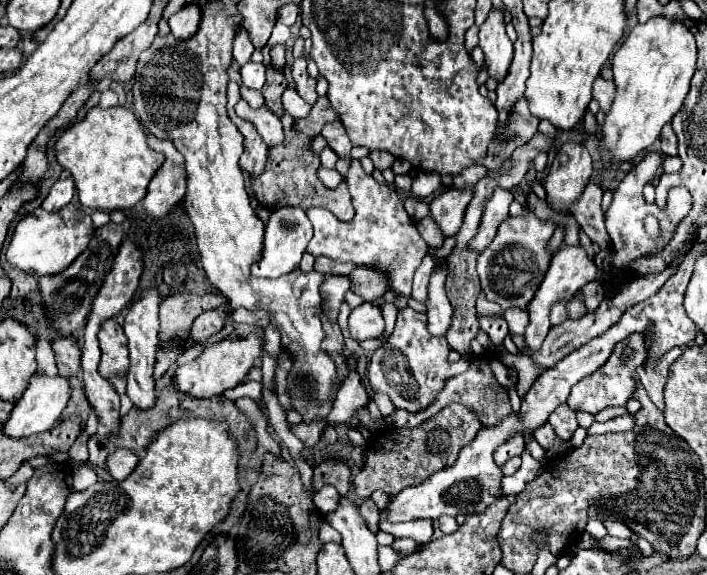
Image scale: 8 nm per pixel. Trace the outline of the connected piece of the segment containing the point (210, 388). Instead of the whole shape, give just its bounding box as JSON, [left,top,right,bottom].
[170,335,264,399]

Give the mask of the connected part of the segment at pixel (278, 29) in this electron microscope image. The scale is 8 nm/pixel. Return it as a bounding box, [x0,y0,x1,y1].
[268,23,290,47]

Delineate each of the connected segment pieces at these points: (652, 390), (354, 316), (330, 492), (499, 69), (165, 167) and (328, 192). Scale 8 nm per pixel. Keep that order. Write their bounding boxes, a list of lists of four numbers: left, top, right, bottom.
[[636,347,682,411],[350,303,384,341],[314,485,340,515],[478,11,512,83],[142,137,186,219],[250,67,354,221]]

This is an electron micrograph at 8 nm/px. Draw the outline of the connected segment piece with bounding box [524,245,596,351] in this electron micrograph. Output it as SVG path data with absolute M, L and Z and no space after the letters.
M562 245L558 249L558 253L552 257L552 263L550 263L550 269L534 297L534 301L530 303L530 323L526 327L526 333L524 333L524 339L526 343L530 345L532 351L538 351L548 329L550 329L550 321L548 321L548 313L550 313L550 305L554 301L560 301L560 299L570 299L578 289L582 289L586 283L590 283L596 275L596 265L588 259L586 255L586 249L582 245L576 245L576 247L568 247L568 245Z

